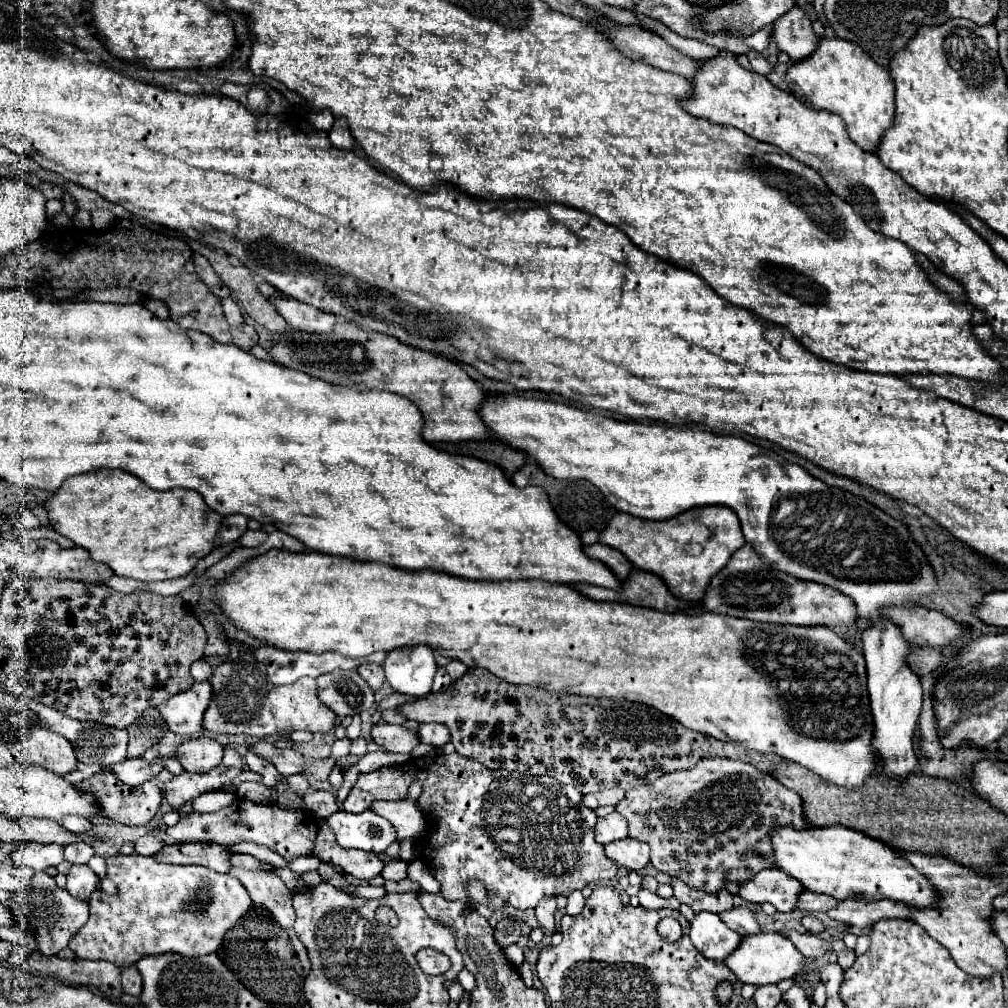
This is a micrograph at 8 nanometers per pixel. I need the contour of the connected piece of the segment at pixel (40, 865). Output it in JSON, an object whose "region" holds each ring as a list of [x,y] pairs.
{"region":[[[20,843],[12,853],[16,865],[28,865],[34,871],[46,871],[46,867],[56,867],[64,861],[60,845],[38,845],[38,843]]]}

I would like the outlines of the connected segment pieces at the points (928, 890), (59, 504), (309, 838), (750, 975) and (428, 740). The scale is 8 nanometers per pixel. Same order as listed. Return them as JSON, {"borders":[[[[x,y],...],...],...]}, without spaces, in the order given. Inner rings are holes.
{"borders":[[[[790,825],[774,827],[770,841],[776,855],[776,867],[800,881],[808,891],[824,893],[836,897],[838,901],[862,895],[868,901],[892,899],[912,907],[928,907],[936,905],[938,901],[930,881],[922,877],[892,847],[844,825],[806,825],[806,829],[794,829]]],[[[100,469],[68,477],[44,507],[48,509],[50,527],[72,539],[76,547],[86,549],[94,561],[108,565],[114,575],[132,577],[146,583],[188,575],[194,565],[214,549],[214,539],[222,521],[218,513],[206,507],[200,493],[188,489],[156,491],[138,481],[138,477],[120,469]]],[[[236,799],[232,805],[222,807],[214,813],[192,811],[188,817],[180,817],[176,825],[166,827],[166,833],[178,841],[212,841],[220,845],[252,841],[270,847],[286,861],[294,861],[296,857],[312,851],[318,825],[309,820],[309,814],[304,810],[282,809],[276,803],[254,803],[250,799]]],[[[756,933],[752,937],[742,937],[742,945],[738,945],[738,949],[734,949],[734,953],[730,953],[724,963],[740,983],[752,985],[778,983],[804,971],[804,955],[780,933]]],[[[430,723],[430,725],[420,725],[418,731],[420,743],[432,745],[432,747],[442,747],[450,741],[450,733],[446,729],[446,725],[438,725],[438,723]]]]}

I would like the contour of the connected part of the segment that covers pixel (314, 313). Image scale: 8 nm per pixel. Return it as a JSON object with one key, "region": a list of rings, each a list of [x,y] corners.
{"region":[[[284,295],[280,297],[268,297],[270,303],[276,307],[276,311],[286,319],[286,323],[294,329],[302,331],[316,331],[316,333],[326,333],[332,329],[336,317],[332,313],[320,311],[312,305],[300,303],[296,299],[288,299]]]}

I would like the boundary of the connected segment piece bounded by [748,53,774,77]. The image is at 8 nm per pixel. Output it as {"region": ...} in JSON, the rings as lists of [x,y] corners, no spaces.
{"region":[[[750,53],[750,55],[748,55],[748,59],[750,59],[750,63],[752,63],[754,71],[756,71],[756,73],[760,73],[760,75],[764,75],[764,77],[768,77],[768,75],[774,71],[772,63],[770,63],[768,59],[764,59],[764,57],[758,57],[756,53]]]}

